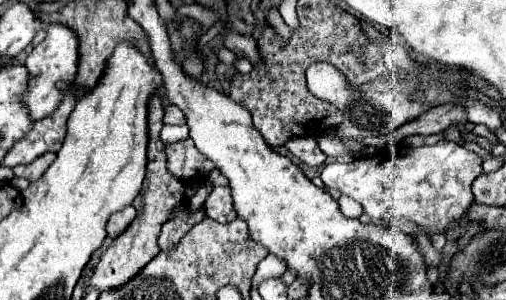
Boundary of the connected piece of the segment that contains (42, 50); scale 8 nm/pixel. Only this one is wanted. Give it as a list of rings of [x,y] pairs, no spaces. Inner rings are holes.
[[[58,23],[48,25],[46,39],[38,47],[34,47],[24,61],[24,67],[28,69],[28,91],[22,95],[22,103],[28,107],[32,123],[56,111],[62,99],[62,93],[56,89],[56,79],[70,79],[70,83],[74,83],[76,65],[78,65],[78,39],[74,39],[74,31],[68,31],[68,27],[62,27]]]

